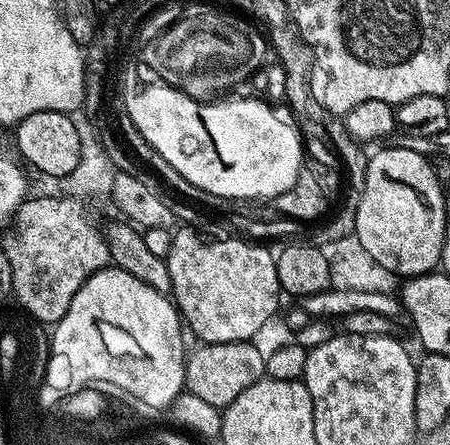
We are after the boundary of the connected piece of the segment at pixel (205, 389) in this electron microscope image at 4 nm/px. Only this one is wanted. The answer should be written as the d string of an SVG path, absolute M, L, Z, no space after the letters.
M255 342L238 344L203 344L185 360L185 388L199 399L200 405L208 404L217 409L225 409L253 382L264 379L265 352Z

